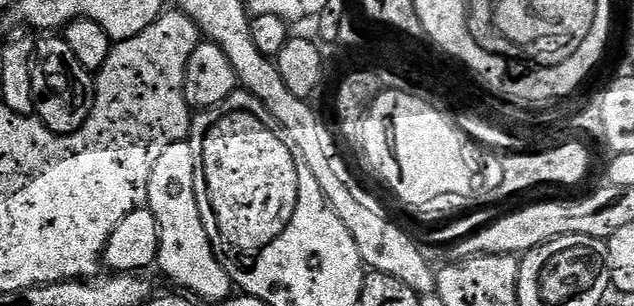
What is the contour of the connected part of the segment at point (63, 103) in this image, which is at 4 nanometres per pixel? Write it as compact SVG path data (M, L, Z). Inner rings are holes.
M42 37L34 49L34 72L32 73L32 93L34 94L34 115L43 125L58 135L71 135L92 113L95 80L91 72L76 61L72 49L68 49L65 38Z

